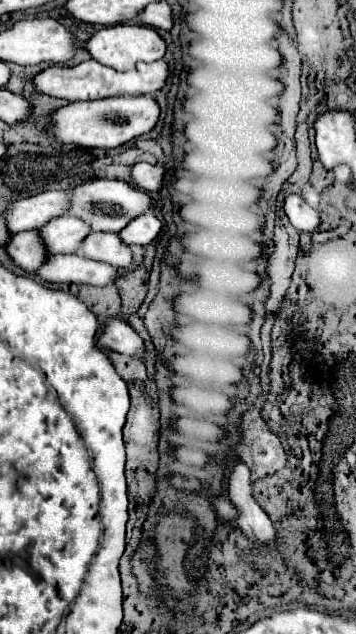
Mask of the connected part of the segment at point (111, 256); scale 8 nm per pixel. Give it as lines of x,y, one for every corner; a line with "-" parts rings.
91,233
83,239
83,247
79,255
95,261
103,261
113,267
127,267
131,263
131,251
125,243
121,243
117,233

